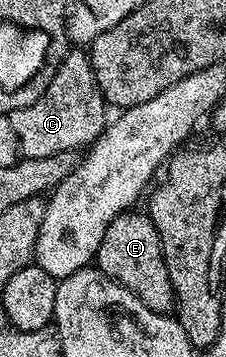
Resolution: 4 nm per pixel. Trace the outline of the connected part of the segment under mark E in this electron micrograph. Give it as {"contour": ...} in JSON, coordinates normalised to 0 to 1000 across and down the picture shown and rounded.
{"contour":[[[544,597],[509,616],[491,616],[491,627],[473,627],[473,650],[456,650],[456,672],[438,683],[420,742],[473,776],[504,779],[527,796],[544,796],[544,807],[615,829],[615,840],[633,840],[650,863],[708,880],[748,880],[770,866],[774,838],[704,650],[655,597],[606,597]]]}

